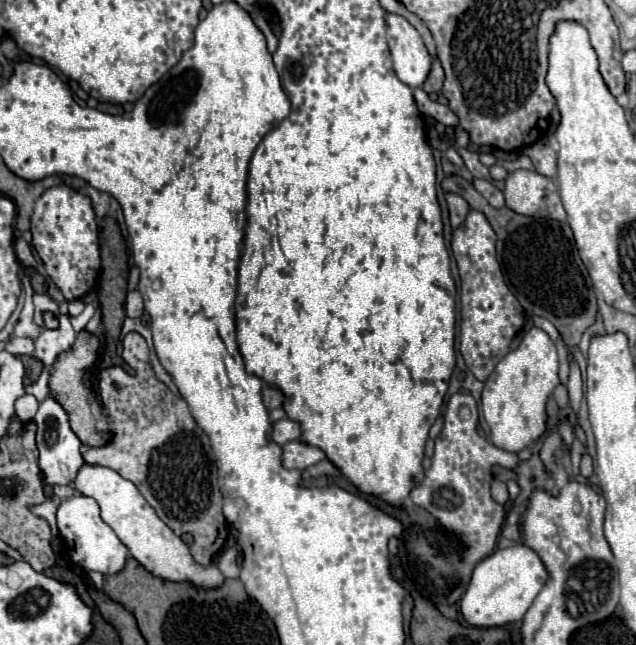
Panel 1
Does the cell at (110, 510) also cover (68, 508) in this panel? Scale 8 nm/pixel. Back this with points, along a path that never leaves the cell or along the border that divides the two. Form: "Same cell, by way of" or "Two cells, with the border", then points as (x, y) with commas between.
Two cells, with the border (80, 494), (92, 497), (97, 501), (103, 521), (115, 531), (117, 537), (125, 544), (129, 556)

